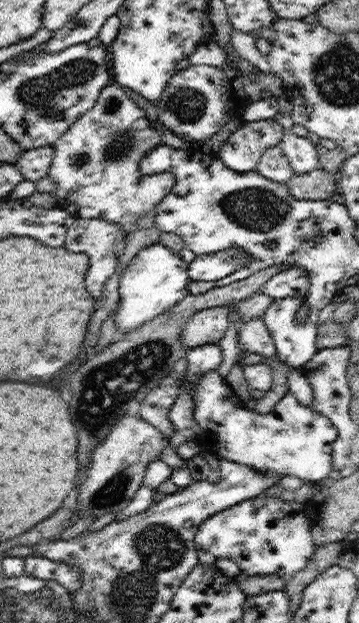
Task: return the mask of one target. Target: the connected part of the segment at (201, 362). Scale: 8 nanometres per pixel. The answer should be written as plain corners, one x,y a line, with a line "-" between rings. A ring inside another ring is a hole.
218,343
203,344
188,349
185,358
188,360
185,384
195,386
195,382
199,382
207,372
217,370
222,362
222,350

